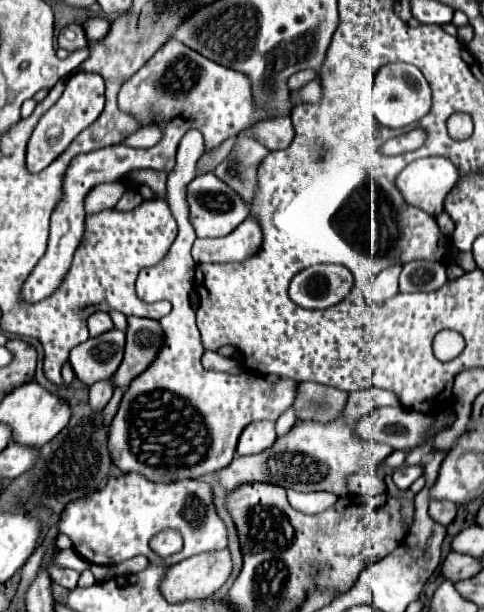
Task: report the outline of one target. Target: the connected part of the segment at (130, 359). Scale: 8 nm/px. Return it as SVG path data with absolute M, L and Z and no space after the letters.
M128 318L126 352L118 372L112 376L116 388L126 388L138 374L142 374L156 358L164 340L160 322L150 318Z

